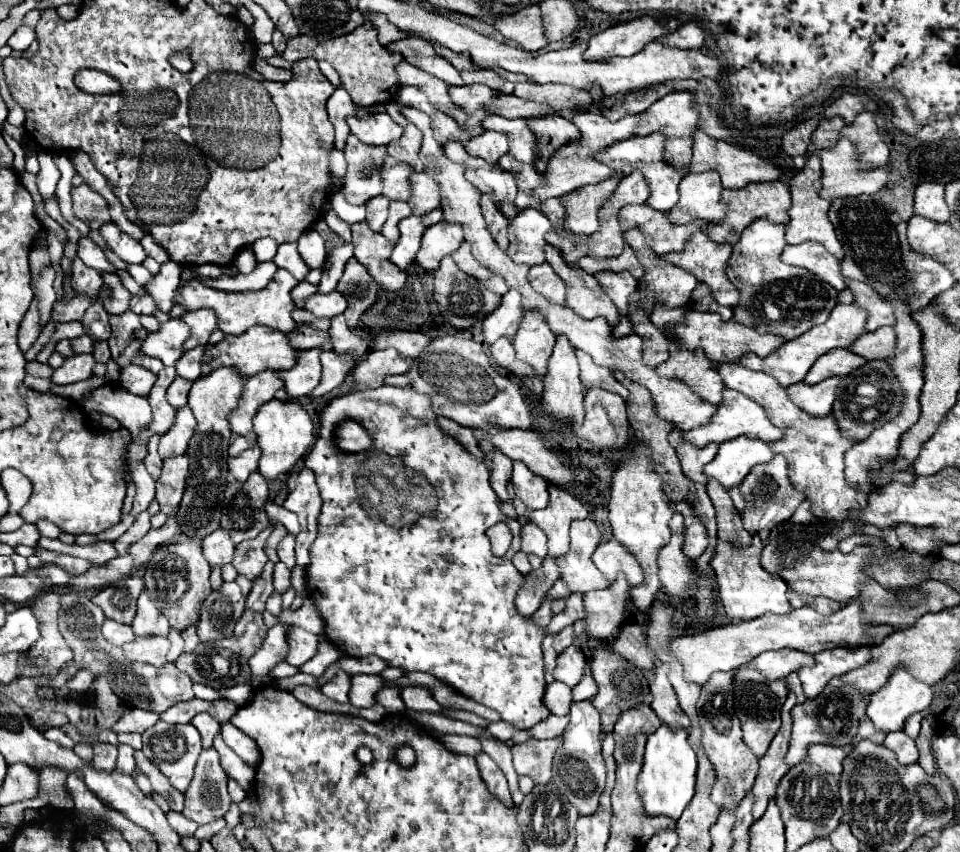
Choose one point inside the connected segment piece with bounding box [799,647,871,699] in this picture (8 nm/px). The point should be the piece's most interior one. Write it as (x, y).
(831, 663)

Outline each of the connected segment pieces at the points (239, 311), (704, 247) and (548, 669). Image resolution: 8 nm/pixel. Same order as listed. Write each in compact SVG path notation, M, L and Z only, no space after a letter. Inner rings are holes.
M279 269L275 277L269 281L269 285L261 291L241 291L241 293L227 293L219 289L205 287L201 281L187 281L177 289L175 303L183 305L185 311L197 311L197 309L213 309L217 313L219 329L227 335L241 335L253 325L265 325L271 329L277 329L281 333L289 333L297 327L297 323L291 317L291 311L295 309L295 303L291 299L291 289L297 285L297 279L289 273Z
M693 233L693 237L689 237L689 241L685 243L683 253L665 253L661 257L665 257L665 261L669 261L671 265L677 265L687 273L693 273L697 281L707 283L713 293L713 299L719 305L733 307L739 301L739 291L725 275L729 255L729 245L719 245L709 239L699 239L695 243Z
M547 635L543 639L543 658L545 681L550 684L553 682L553 669L555 669L555 659L557 659L557 653L553 649L553 635Z

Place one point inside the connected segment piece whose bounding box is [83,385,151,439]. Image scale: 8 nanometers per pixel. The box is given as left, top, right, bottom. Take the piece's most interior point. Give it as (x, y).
(133, 412)

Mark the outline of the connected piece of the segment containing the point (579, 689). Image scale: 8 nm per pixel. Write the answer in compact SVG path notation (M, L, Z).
M587 671L583 675L583 679L579 681L579 685L573 687L573 701L585 701L585 699L593 699L597 693L597 685L593 681L593 675Z

